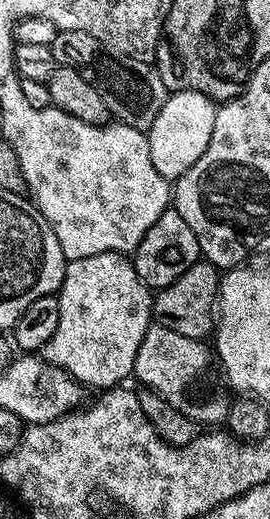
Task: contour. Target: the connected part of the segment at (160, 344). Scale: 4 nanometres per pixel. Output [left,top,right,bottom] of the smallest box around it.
[134,322,228,426]

